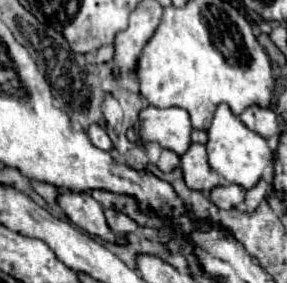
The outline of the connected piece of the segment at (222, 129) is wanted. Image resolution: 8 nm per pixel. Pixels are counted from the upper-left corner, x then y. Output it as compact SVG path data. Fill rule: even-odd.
M218 105L212 125L208 129L208 161L212 165L212 169L216 169L218 175L222 175L228 183L236 183L242 185L244 189L252 189L258 179L262 177L268 161L270 161L270 145L264 137L260 137L258 133L254 133L252 129L248 129L240 117L236 117L232 113L232 109L228 109L228 105Z

